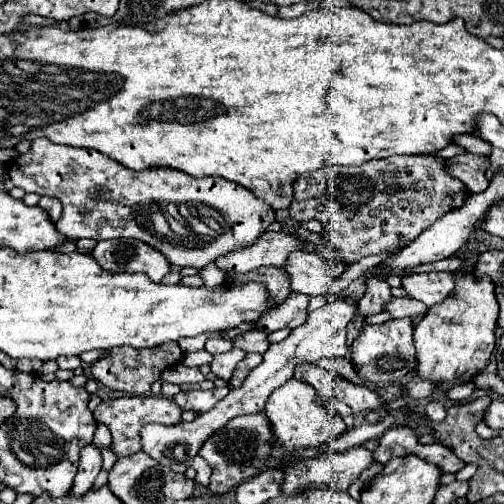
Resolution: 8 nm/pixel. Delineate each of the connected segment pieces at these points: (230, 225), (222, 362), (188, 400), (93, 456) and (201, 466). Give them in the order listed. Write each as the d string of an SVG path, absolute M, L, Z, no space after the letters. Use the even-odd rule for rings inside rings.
M36 139L26 155L18 155L14 161L8 163L8 177L14 183L14 187L24 189L26 193L38 193L54 197L62 203L62 217L58 219L58 233L62 233L68 239L138 239L156 251L160 251L172 265L178 267L206 267L214 263L218 257L222 257L228 251L236 251L244 247L246 239L258 239L268 225L274 221L274 209L268 203L262 203L262 199L254 197L252 191L246 187L238 187L238 183L230 183L228 179L190 179L190 175L182 175L182 171L130 171L128 167L122 167L120 163L114 163L114 159L106 159L106 155L98 155L98 151L86 151L86 149L74 149L74 147L62 147L54 145L48 139ZM222 211L226 213L222 219L212 217L210 213ZM154 213L162 213L164 221L156 223ZM210 241L220 245L216 249L210 249Z
M236 347L230 349L228 353L218 353L218 355L214 355L214 361L210 363L212 373L214 373L216 377L228 381L228 379L232 377L232 371L234 371L236 363L238 363L244 355L246 355L246 353L244 353L242 349L236 349Z
M228 387L222 389L210 389L210 391L202 391L202 389L188 389L188 391L180 391L178 395L174 395L174 403L182 409L182 411L210 411L222 397L228 395Z
M90 445L90 447L84 447L82 449L82 461L80 461L80 469L78 469L78 475L74 477L74 485L70 489L70 497L82 497L94 483L96 475L100 473L102 469L102 455L100 451Z
M196 457L194 459L194 463L192 463L192 467L196 469L196 483L198 485L202 485L202 487L206 487L208 485L208 479L210 479L210 465L202 459L202 457Z

